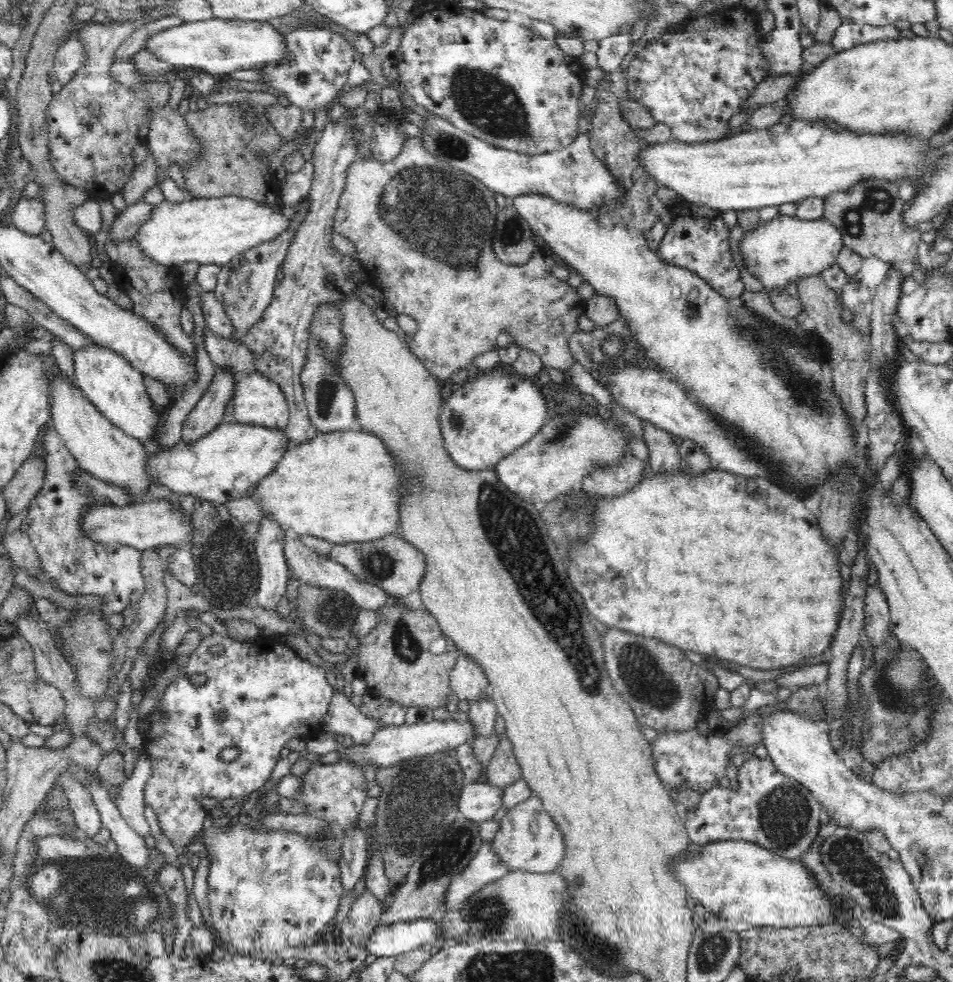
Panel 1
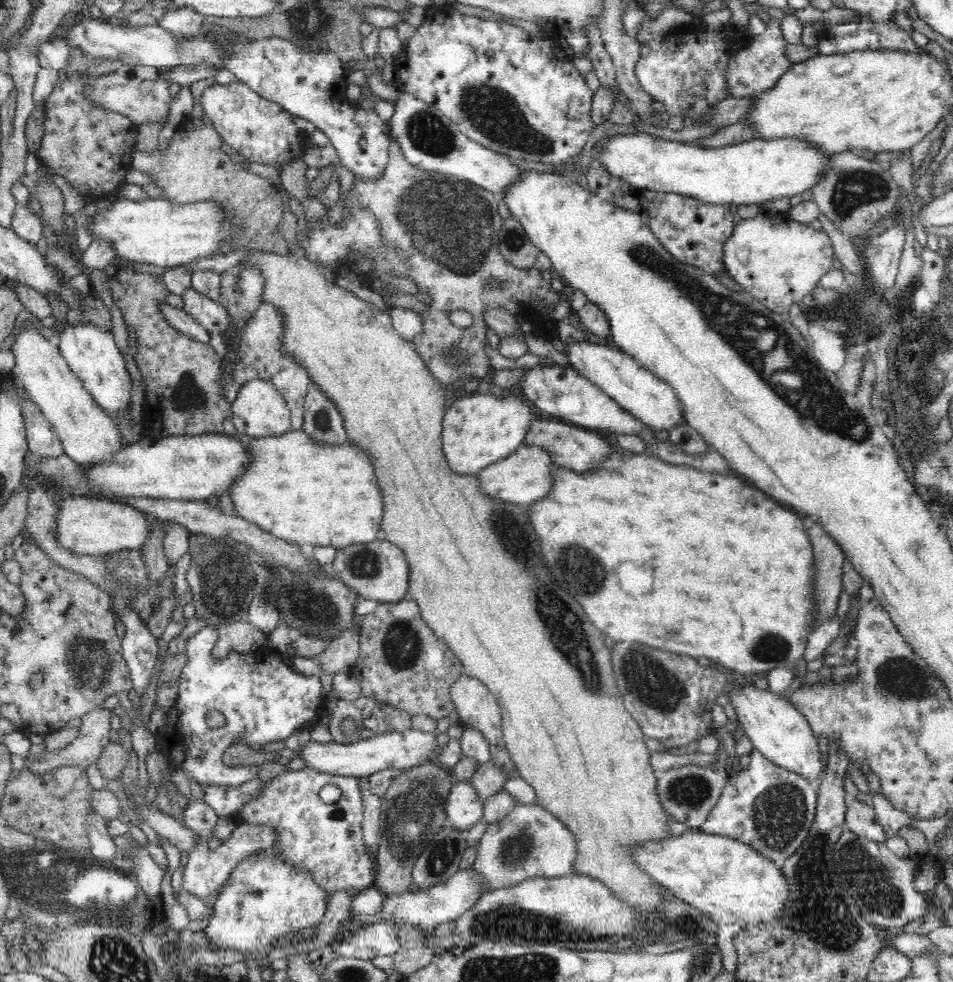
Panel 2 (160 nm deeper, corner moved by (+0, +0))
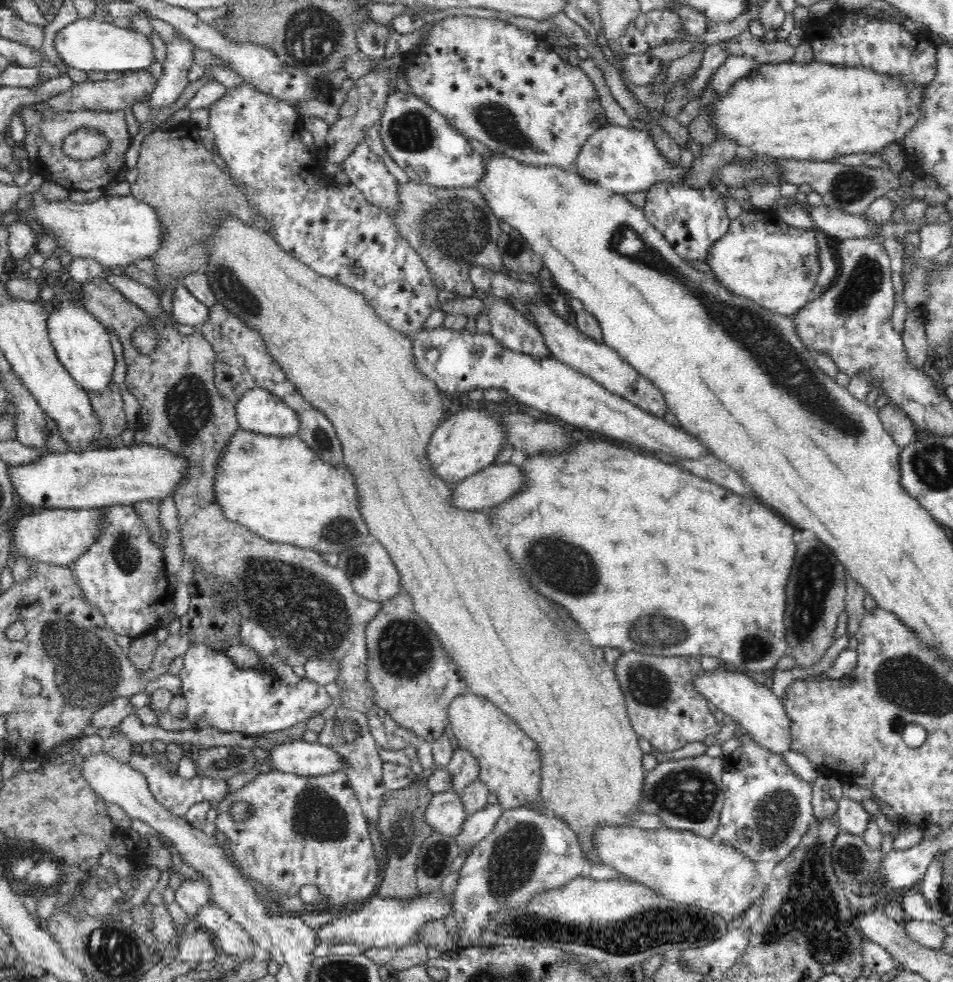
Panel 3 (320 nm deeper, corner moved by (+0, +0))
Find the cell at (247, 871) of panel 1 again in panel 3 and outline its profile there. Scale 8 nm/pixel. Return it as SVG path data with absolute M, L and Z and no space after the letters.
M200 930L193 935L184 935L179 942L175 960L195 963L213 961L216 958L216 949L212 947L215 940L215 936Z

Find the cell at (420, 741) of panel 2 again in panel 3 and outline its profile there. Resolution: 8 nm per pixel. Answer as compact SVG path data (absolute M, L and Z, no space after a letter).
M300 741L284 742L274 746L262 760L272 771L301 776L319 776L343 771L341 757L330 748Z

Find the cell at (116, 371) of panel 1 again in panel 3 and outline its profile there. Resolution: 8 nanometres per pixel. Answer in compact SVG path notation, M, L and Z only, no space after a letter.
M65 288L52 298L56 300L56 306L53 307L52 312L49 311L47 330L58 360L80 388L96 392L106 391L108 384L111 384L116 364L109 332L82 305L82 302L74 301L72 294Z

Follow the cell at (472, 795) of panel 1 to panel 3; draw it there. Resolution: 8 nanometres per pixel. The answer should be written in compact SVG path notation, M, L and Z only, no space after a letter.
M450 790L434 795L425 813L425 822L440 835L456 836L466 820L461 796Z

